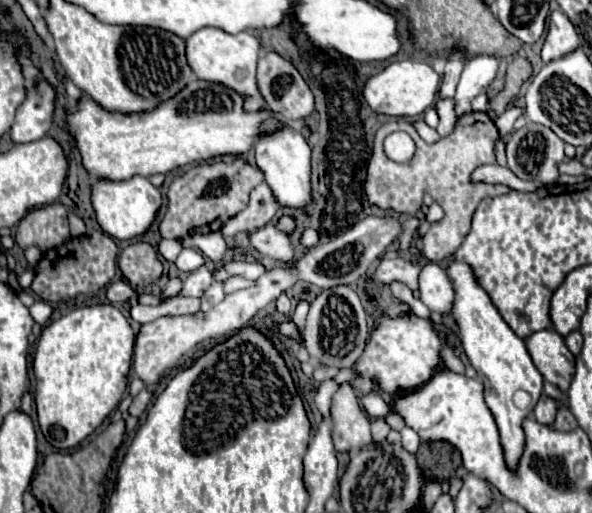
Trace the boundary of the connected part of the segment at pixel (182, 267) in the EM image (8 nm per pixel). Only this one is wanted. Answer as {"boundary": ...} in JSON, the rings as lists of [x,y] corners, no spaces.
{"boundary":[[[184,248],[176,260],[180,272],[192,272],[204,264],[204,256],[196,248]]]}

